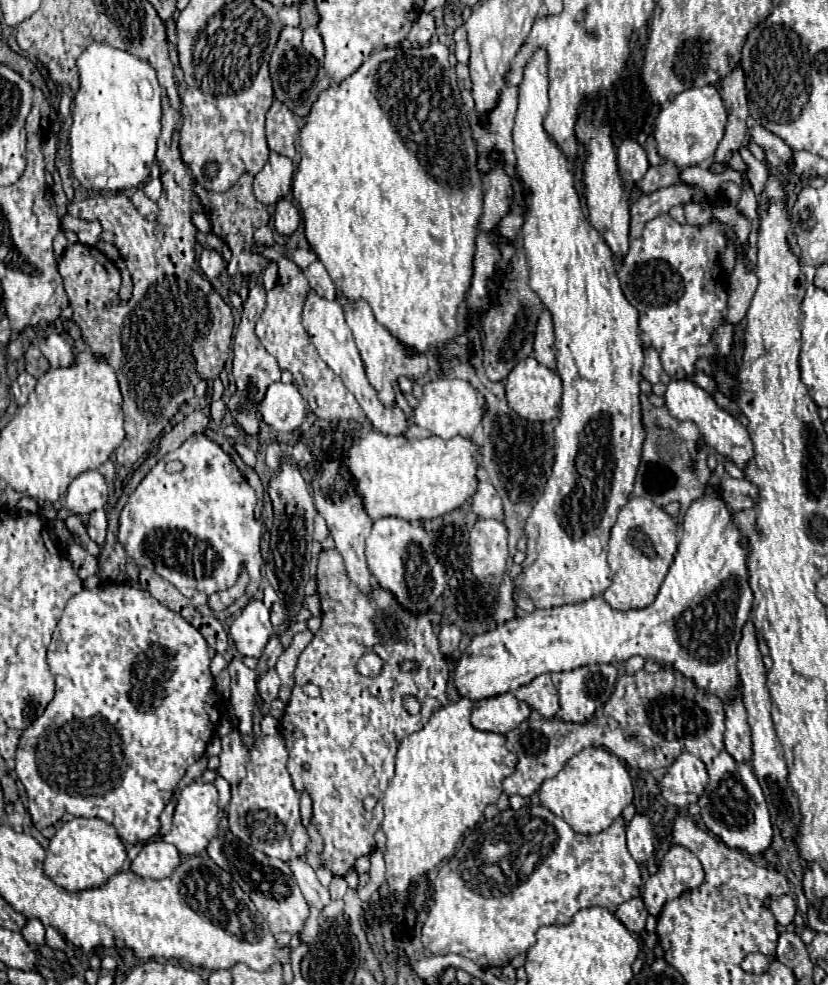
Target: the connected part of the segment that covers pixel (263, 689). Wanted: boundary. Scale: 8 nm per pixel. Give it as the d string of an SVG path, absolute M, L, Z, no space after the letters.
M269 668L267 672L263 672L259 676L257 690L259 690L259 696L263 700L263 706L269 708L269 704L277 698L277 692L279 692L279 676L277 676L275 668Z

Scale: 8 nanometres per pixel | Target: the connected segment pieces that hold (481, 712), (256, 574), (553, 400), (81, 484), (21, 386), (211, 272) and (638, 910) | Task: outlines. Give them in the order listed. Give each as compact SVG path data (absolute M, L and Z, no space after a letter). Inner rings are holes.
M507 692L501 696L475 702L471 724L477 730L507 734L509 730L515 730L521 722L525 722L525 718L529 716L531 716L531 706L517 700L511 692Z
M193 434L177 450L165 454L129 496L119 514L117 538L137 566L145 560L151 562L155 572L187 596L201 614L215 616L223 622L231 614L239 614L261 584L261 524L253 516L255 504L257 498L253 488L247 484L229 454L205 434ZM167 460L181 460L185 470L167 474ZM241 566L245 566L251 576L245 596L233 602L227 610L213 612L207 606L207 598L231 588L239 578Z
M525 358L517 362L517 366L509 372L505 380L507 402L509 406L521 414L521 418L531 422L549 422L557 416L561 406L561 378L557 372L539 364L535 358Z
M87 470L77 476L65 496L65 506L77 516L87 516L93 510L101 510L107 504L109 492L103 476L97 470Z
M25 370L19 372L19 378L17 378L17 382L13 382L13 388L11 388L13 390L13 396L15 396L15 402L19 406L23 406L27 402L27 396L33 392L35 382L37 380L31 374L27 374Z
M205 248L203 254L201 254L201 258L199 258L199 266L201 266L203 274L209 280L213 280L213 278L217 278L225 270L225 260L221 258L221 254L217 250Z
M637 896L637 898L631 898L631 900L623 902L623 904L617 908L615 916L623 922L623 926L625 926L629 932L637 932L637 934L639 934L639 932L645 930L645 920L647 920L649 912L645 910L645 904L643 904L641 896Z

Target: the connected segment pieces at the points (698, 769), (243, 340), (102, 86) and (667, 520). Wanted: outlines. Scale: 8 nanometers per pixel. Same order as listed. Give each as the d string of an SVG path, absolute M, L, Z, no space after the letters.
M683 752L673 762L673 766L665 770L665 774L659 780L659 786L661 786L663 798L669 804L689 806L701 798L701 794L705 792L707 780L709 776L707 776L705 764L697 756Z
M255 284L255 286L251 286L249 298L243 304L241 322L239 322L237 334L233 338L233 354L235 354L233 376L235 376L235 382L237 382L237 392L233 394L233 398L227 404L231 416L235 418L235 424L249 436L259 434L259 422L261 422L259 404L261 404L261 398L265 398L265 390L273 382L281 380L281 368L277 366L277 360L263 348L259 338L255 336L255 322L257 322L261 310L265 310L265 288L261 284Z
M91 44L77 58L81 88L71 110L71 170L83 188L119 192L149 178L161 134L161 86L149 62L109 44Z
M631 498L619 512L609 540L609 566L613 584L603 592L605 602L615 610L637 610L649 606L677 552L677 526L673 518L649 498Z

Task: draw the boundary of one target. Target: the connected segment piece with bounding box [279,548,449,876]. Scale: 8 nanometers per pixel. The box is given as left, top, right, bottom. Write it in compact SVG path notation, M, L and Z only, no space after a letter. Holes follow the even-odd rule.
M321 550L319 554L319 566L317 566L317 596L321 600L321 628L319 632L313 636L313 640L307 644L307 648L301 652L299 656L299 662L297 662L297 668L295 668L295 688L293 688L293 694L287 702L287 708L285 708L285 714L279 722L279 732L285 740L285 746L287 746L287 752L289 752L289 762L287 762L287 770L293 778L293 786L297 792L309 792L311 800L313 800L313 818L311 818L311 824L319 830L319 834L323 836L323 842L327 848L323 848L323 852L319 854L319 864L323 864L333 876L347 876L349 870L355 866L355 860L361 858L361 856L369 856L373 850L375 850L375 832L379 830L381 826L381 818L375 810L365 810L363 806L363 798L365 796L381 796L383 790L387 788L389 780L393 778L393 772L395 772L395 754L397 754L397 746L401 742L401 738L421 730L425 726L425 722L429 722L431 714L437 712L439 708L443 708L447 704L447 680L449 680L449 664L447 664L447 658L439 652L439 644L437 644L437 636L439 636L439 630L441 630L441 614L437 614L435 610L429 610L429 614L409 614L409 610L405 610L397 598L393 598L393 594L389 594L389 590L381 590L381 586L371 586L371 592L369 594L361 594L361 590L357 590L357 586L353 586L353 582L349 580L349 576L345 574L345 564L341 562L341 554L337 554L337 550ZM367 652L375 652L381 660L383 660L383 670L369 678L369 676L363 676L357 672L355 664L357 660L367 654ZM403 662L415 662L415 668L411 672L403 672L401 670L401 664ZM307 682L313 682L321 688L321 694L317 698L309 698L305 692L303 692L303 686ZM405 696L415 696L419 702L421 702L421 710L419 714L409 714L405 708L403 708L403 698ZM303 764L309 764L309 770L303 772Z

